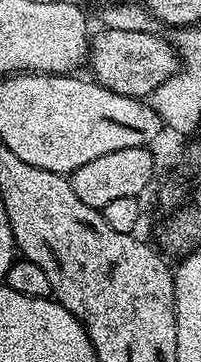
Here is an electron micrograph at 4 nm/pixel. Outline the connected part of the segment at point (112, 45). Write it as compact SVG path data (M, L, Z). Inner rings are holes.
M106 27L100 30L89 41L90 76L109 91L126 97L147 99L153 90L161 87L161 83L178 73L181 62L174 44L168 38L166 41L163 37L157 37L153 31L141 33Z

